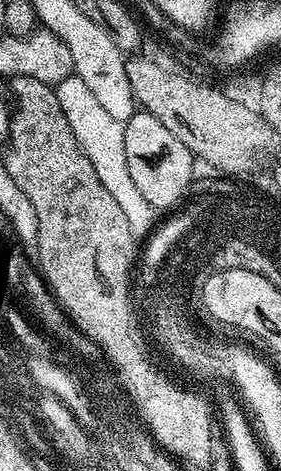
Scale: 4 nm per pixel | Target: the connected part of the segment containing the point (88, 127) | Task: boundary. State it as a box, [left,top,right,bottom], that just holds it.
[56,74,156,241]

